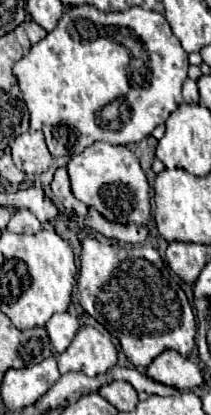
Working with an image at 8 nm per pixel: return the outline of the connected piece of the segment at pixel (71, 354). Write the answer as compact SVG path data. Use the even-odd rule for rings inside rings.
M92 326L82 328L72 344L58 354L60 374L84 372L86 376L98 376L116 366L118 350L107 332Z

